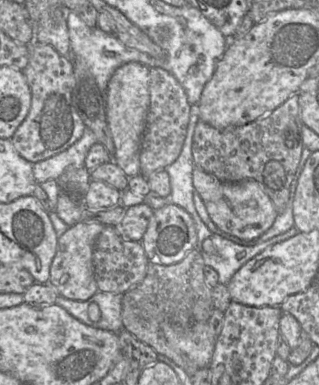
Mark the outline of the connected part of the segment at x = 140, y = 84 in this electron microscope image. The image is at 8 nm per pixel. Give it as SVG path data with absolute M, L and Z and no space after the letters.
M129 62L117 68L108 81L105 93L106 120L114 144L111 161L128 177L140 175L140 145L150 104L149 68Z

